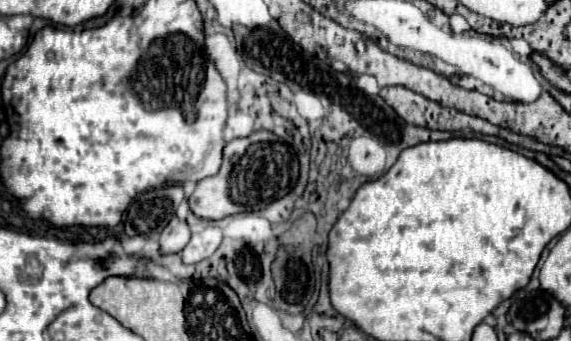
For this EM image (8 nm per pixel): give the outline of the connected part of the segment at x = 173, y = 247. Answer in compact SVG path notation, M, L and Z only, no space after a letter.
M173 217L169 221L169 225L161 231L161 237L159 237L159 251L163 255L169 255L169 253L179 253L187 241L191 237L191 231L187 227L185 221L179 221L177 217Z

